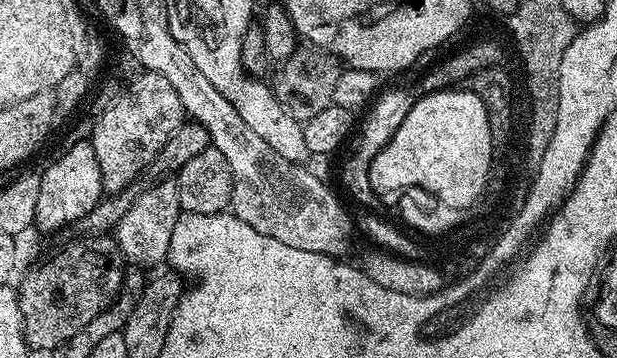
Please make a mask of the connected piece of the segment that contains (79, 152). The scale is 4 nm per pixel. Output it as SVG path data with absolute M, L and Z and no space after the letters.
M88 139L81 140L78 144L73 144L46 172L40 173L41 185L39 186L39 198L35 202L35 218L33 224L40 228L57 228L76 224L84 221L85 216L96 204L103 199L103 189L101 187L101 175L99 174L99 158L95 158L95 150Z

